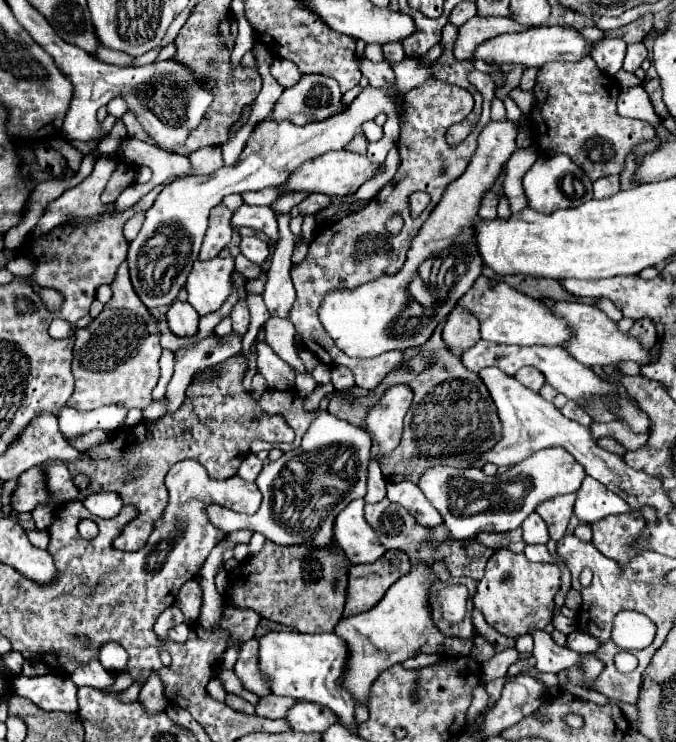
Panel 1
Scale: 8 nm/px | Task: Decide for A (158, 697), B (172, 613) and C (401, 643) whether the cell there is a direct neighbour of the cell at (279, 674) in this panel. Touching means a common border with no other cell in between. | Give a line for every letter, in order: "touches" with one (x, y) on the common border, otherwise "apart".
A: apart
B: apart
C: touches (346, 667)

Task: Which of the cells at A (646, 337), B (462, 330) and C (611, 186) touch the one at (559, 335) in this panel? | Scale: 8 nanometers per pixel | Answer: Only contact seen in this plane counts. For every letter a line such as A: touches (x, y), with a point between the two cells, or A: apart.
A: apart
B: touches (473, 315)
C: apart

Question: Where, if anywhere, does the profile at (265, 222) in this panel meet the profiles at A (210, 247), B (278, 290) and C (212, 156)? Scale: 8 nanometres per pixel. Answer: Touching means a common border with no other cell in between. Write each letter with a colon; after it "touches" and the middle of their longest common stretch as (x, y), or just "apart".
A: touches (231, 222)
B: touches (278, 229)
C: apart

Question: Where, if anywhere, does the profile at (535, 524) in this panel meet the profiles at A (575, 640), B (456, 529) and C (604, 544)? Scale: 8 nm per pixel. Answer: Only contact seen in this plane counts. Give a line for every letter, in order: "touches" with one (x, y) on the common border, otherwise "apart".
A: apart
B: touches (526, 517)
C: apart

